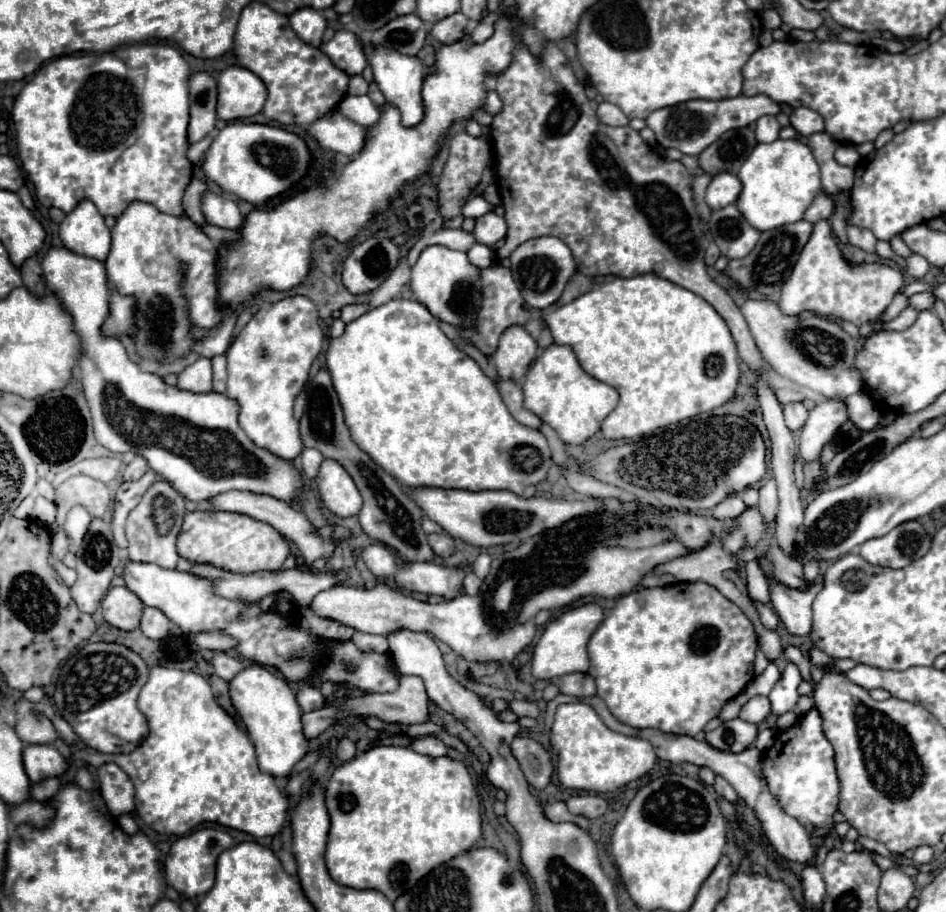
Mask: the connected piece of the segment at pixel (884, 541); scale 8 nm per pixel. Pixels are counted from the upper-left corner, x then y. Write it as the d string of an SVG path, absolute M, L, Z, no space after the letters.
M918 520L904 522L890 530L882 538L872 538L860 546L860 556L874 566L904 568L906 564L922 558L930 550L930 538L926 536Z

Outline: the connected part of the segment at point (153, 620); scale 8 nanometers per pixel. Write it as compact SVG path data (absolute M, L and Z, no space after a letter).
M144 608L142 620L140 620L140 630L148 638L152 638L152 640L166 638L168 626L170 626L170 620L164 616L164 612L160 612L158 608Z

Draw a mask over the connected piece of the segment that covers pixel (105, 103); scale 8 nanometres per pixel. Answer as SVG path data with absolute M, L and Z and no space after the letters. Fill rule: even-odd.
M132 44L108 53L54 58L46 62L18 94L12 108L12 118L18 132L20 162L28 182L34 186L36 198L42 206L72 212L78 206L78 200L91 200L102 216L118 218L130 200L142 200L142 190L146 190L146 184L158 186L158 176L166 176L166 200L162 200L162 196L154 196L154 206L172 216L186 216L182 196L192 180L194 168L188 158L190 142L186 136L188 62L170 44ZM140 66L148 68L148 72L144 72L142 80L134 80L128 70Z

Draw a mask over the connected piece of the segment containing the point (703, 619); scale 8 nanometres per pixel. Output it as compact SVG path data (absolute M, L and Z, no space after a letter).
M678 582L672 586L664 588L652 588L652 590L636 590L626 596L622 596L616 606L610 610L610 614L604 618L600 628L594 632L594 636L588 642L588 656L590 656L590 670L588 674L594 676L596 686L598 686L598 696L606 702L608 710L624 724L632 728L660 728L662 732L672 732L672 734L688 734L696 736L698 732L704 730L704 726L716 718L724 706L724 702L732 700L738 696L750 680L754 680L754 658L756 658L756 646L758 646L758 636L754 632L752 622L748 616L728 598L724 598L714 586L706 582Z

